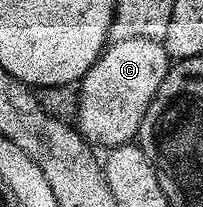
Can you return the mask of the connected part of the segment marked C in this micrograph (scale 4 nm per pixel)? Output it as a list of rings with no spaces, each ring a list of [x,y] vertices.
[[[118,39],[110,42],[95,61],[95,65],[87,69],[87,73],[79,80],[79,86],[76,88],[75,126],[86,143],[97,149],[100,147],[108,149],[136,140],[143,117],[151,101],[159,94],[159,85],[163,85],[163,77],[167,77],[170,66],[171,60],[165,51],[164,42],[155,39]]]

